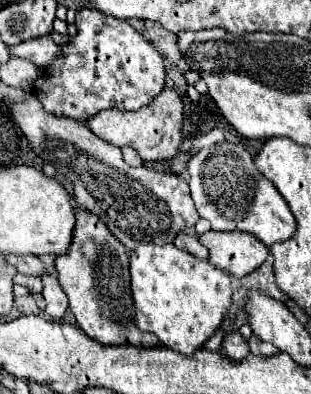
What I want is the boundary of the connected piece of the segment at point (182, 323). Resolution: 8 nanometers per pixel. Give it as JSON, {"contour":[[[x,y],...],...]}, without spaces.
{"contour":[[[141,243],[135,251],[131,251],[131,291],[135,301],[135,321],[141,331],[155,333],[157,339],[183,355],[191,355],[221,327],[223,319],[231,307],[231,277],[223,269],[211,265],[209,261],[201,261],[187,251],[177,249],[173,243],[157,245],[157,243]]]}

